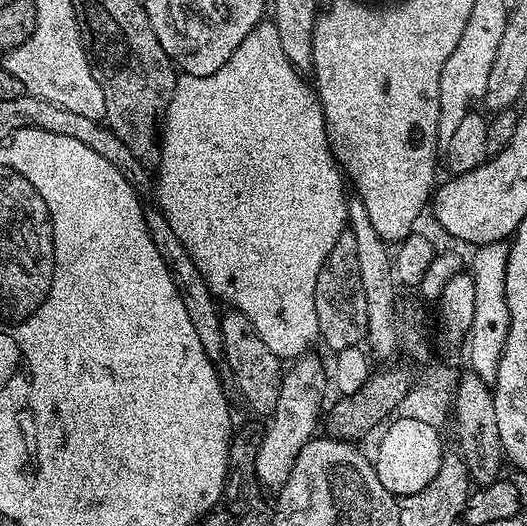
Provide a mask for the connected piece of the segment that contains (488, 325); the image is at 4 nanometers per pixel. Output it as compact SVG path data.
M492 242L476 247L471 275L475 286L475 316L467 339L467 366L488 384L496 383L499 360L507 344L509 309L505 299L505 281L509 267L510 247L505 242Z

